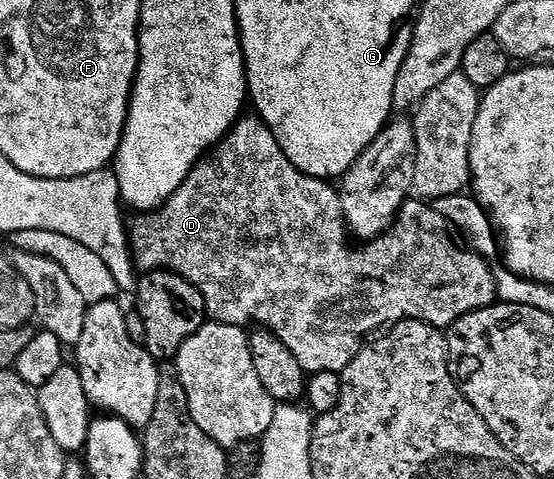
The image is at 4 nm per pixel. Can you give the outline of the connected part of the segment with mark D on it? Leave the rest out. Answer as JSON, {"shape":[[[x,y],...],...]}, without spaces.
{"shape":[[[243,116],[234,123],[229,134],[218,145],[194,165],[184,184],[176,188],[176,192],[161,210],[142,212],[134,216],[134,219],[132,217],[129,219],[128,237],[134,255],[134,264],[139,271],[171,270],[172,273],[188,280],[188,284],[195,286],[200,296],[204,296],[206,316],[211,322],[223,322],[229,326],[243,328],[257,324],[263,330],[271,330],[288,348],[288,352],[292,352],[292,356],[300,360],[307,375],[341,372],[345,366],[352,364],[354,357],[362,350],[364,340],[377,335],[383,328],[401,324],[408,318],[414,318],[417,322],[424,322],[428,326],[447,328],[460,316],[471,314],[473,310],[483,310],[485,306],[495,305],[494,272],[491,263],[486,263],[480,255],[473,254],[470,250],[458,250],[450,223],[444,216],[440,216],[440,212],[434,210],[433,205],[421,200],[405,201],[394,222],[391,223],[390,229],[378,238],[367,241],[362,246],[363,250],[353,250],[350,247],[352,238],[340,208],[339,191],[327,179],[313,178],[300,173],[288,160],[288,156],[284,156],[276,136],[272,136],[272,132],[264,125],[262,119],[257,116],[251,118]]]}

